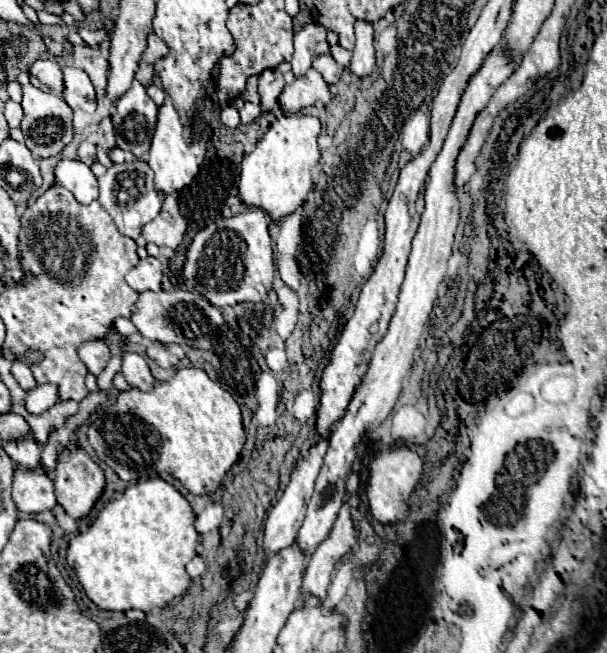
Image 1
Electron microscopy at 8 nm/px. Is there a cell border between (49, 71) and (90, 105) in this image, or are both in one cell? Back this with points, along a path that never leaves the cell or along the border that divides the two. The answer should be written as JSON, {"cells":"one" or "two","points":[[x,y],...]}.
{"cells":"two","points":[[62,64],[61,69],[63,70],[63,79],[65,86],[64,93],[62,96]]}

